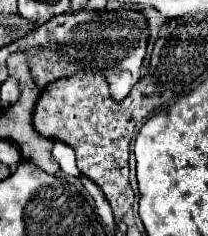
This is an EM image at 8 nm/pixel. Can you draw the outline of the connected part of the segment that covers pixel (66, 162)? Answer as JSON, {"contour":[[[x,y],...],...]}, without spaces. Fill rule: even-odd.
{"contour":[[[54,143],[52,157],[58,161],[60,171],[62,171],[64,175],[72,175],[72,177],[78,177],[78,175],[80,175],[78,167],[76,167],[76,155],[74,155],[74,149],[70,149],[70,145]]]}

